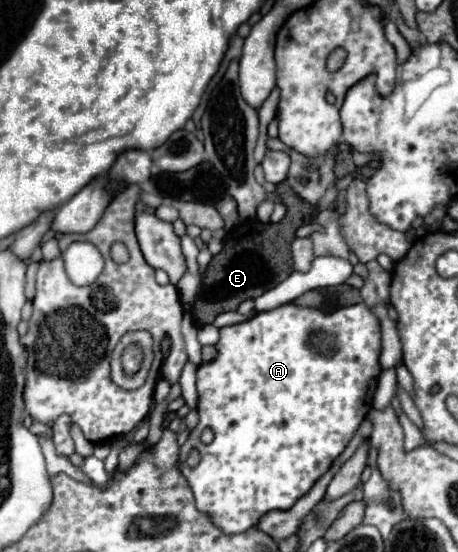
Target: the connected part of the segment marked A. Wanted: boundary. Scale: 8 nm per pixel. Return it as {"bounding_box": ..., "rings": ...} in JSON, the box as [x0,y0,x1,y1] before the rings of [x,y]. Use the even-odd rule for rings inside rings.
{"bounding_box":[180,303,380,533],"rings":[[[286,303],[280,305],[272,311],[264,311],[264,313],[256,313],[252,319],[238,323],[238,325],[230,325],[230,327],[222,327],[220,329],[220,341],[216,345],[218,355],[214,361],[204,363],[198,367],[198,415],[200,421],[198,425],[192,429],[188,441],[180,447],[180,471],[186,477],[188,485],[192,487],[192,493],[196,497],[196,507],[200,511],[204,511],[206,515],[210,515],[210,519],[216,523],[216,527],[220,527],[224,533],[242,533],[248,527],[254,527],[262,515],[266,515],[268,511],[276,511],[276,509],[290,509],[302,495],[306,495],[310,491],[310,487],[330,469],[332,461],[346,449],[346,445],[350,443],[350,439],[354,437],[354,433],[358,431],[360,423],[364,421],[364,417],[370,411],[372,405],[372,397],[376,391],[376,379],[380,375],[380,321],[378,317],[364,305],[352,305],[352,307],[342,307],[334,313],[322,313],[318,309],[310,309],[310,307],[298,307],[294,303]],[[212,427],[214,431],[214,441],[210,445],[204,445],[200,441],[200,433],[202,429]],[[190,449],[198,449],[200,451],[200,463],[196,467],[188,467],[186,465],[186,457]]]}

